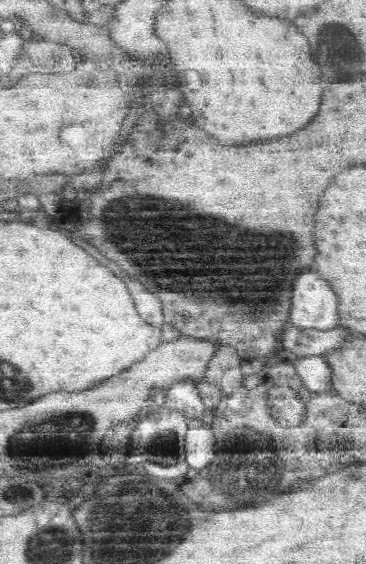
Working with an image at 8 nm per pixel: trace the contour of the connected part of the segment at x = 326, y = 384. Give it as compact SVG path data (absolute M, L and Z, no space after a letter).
M321 355L297 356L289 363L295 369L301 384L311 392L324 393L332 390L331 369Z

